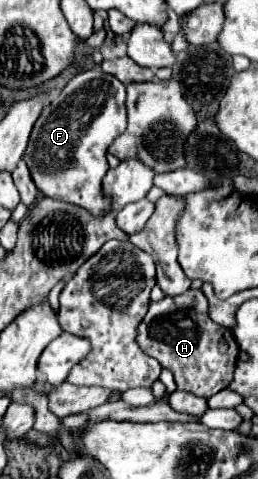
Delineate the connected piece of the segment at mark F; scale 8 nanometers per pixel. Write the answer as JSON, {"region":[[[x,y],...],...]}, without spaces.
{"region":[[[89,69],[75,75],[45,109],[33,127],[25,161],[37,189],[57,201],[79,205],[93,215],[103,215],[111,203],[103,199],[103,175],[107,173],[107,149],[125,131],[125,85],[105,75],[101,69]]]}

